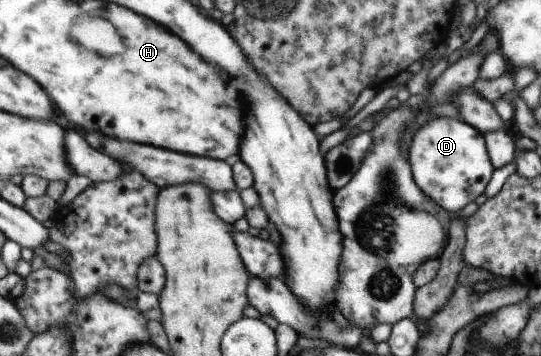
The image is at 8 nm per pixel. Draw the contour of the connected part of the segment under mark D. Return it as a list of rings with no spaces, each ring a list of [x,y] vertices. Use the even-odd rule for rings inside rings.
[[[434,115],[420,125],[410,139],[406,159],[415,184],[449,215],[458,213],[464,205],[474,201],[487,187],[492,175],[492,164],[480,134],[471,124],[456,117]]]

